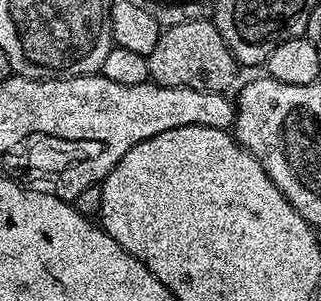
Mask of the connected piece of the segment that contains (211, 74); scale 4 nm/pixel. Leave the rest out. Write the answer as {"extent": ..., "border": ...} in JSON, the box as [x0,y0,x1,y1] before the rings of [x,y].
{"extent":[147,20,239,94],"border":[[[191,20],[162,29],[159,44],[147,55],[149,76],[156,85],[167,88],[195,88],[199,92],[225,94],[228,86],[237,78],[239,63],[231,48],[219,36],[219,28],[212,20]]]}

